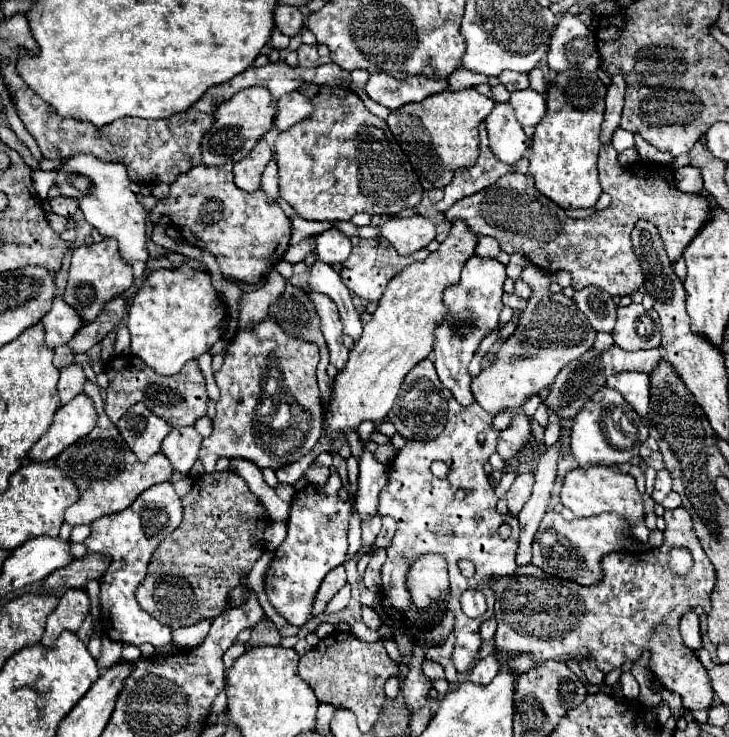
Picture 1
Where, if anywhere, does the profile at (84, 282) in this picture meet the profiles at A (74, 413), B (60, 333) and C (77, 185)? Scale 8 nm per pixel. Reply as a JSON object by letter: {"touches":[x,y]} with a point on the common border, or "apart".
{"A":"apart","B":{"touches":[74,309]},"C":{"touches":[118,249]}}

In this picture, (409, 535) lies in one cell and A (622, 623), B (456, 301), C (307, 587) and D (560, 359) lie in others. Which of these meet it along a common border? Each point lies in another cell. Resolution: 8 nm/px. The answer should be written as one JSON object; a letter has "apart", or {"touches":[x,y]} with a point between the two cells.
{"A":{"touches":[492,590]},"B":{"touches":[462,404]},"C":"apart","D":{"touches":[483,408]}}

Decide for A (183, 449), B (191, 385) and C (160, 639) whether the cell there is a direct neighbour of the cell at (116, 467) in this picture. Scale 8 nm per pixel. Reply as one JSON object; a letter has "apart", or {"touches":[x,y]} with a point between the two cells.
{"A":{"touches":[168,460]},"B":{"touches":[107,414]},"C":{"touches":[131,503]}}

